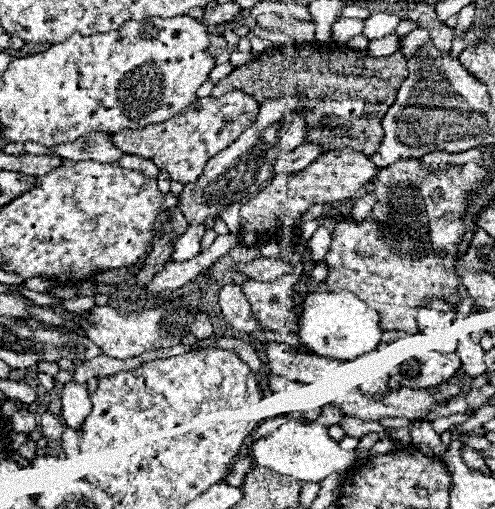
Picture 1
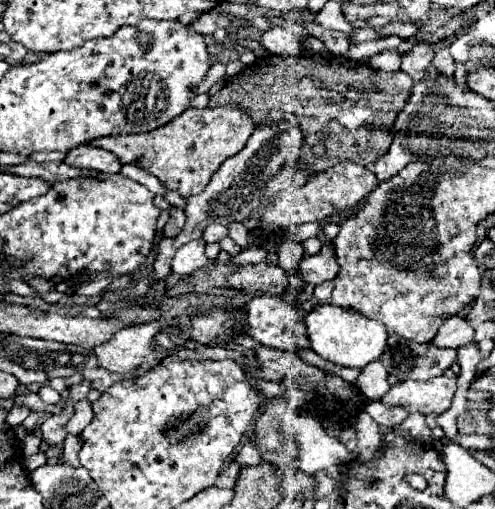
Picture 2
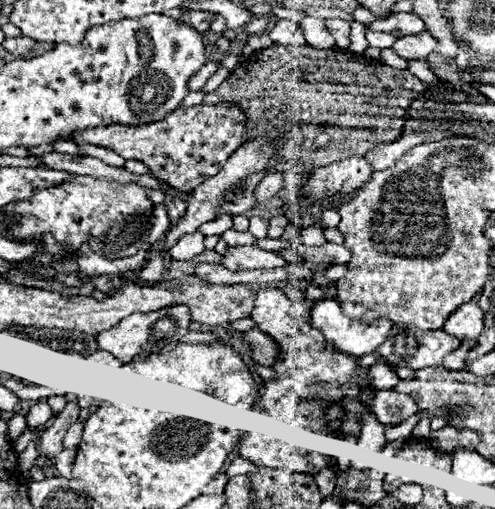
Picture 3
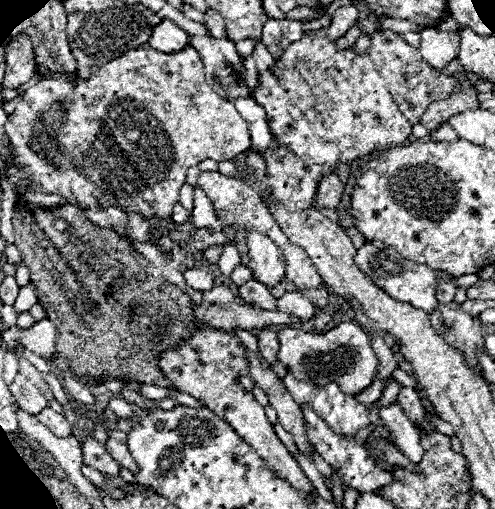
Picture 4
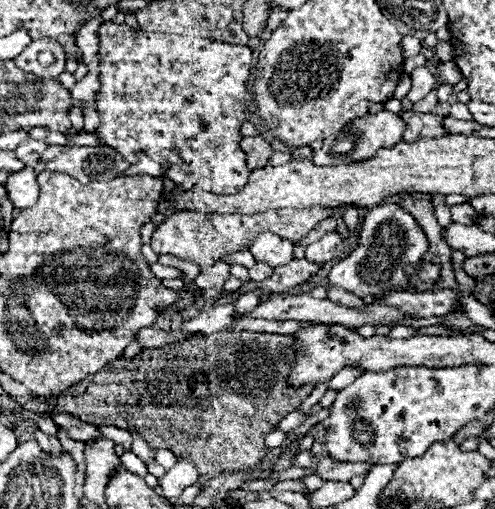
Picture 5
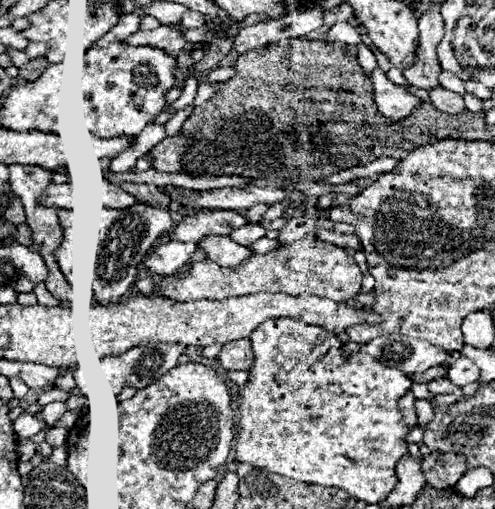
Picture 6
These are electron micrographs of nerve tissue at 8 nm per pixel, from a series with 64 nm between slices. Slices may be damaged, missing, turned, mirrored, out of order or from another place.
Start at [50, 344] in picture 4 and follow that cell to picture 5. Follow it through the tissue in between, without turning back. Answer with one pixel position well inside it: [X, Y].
[177, 477]

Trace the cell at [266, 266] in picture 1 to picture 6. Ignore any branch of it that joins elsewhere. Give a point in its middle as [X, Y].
[222, 249]

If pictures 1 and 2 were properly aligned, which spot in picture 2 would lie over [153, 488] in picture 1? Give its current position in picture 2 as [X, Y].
[152, 486]

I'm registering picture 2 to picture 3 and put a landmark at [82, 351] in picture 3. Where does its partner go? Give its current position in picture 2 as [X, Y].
[76, 367]

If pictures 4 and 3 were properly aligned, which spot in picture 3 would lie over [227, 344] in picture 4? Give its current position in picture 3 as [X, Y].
[195, 174]

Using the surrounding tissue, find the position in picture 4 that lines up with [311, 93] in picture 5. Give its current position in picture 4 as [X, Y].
[415, 208]

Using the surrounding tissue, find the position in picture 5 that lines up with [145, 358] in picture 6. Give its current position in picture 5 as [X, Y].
[355, 142]

